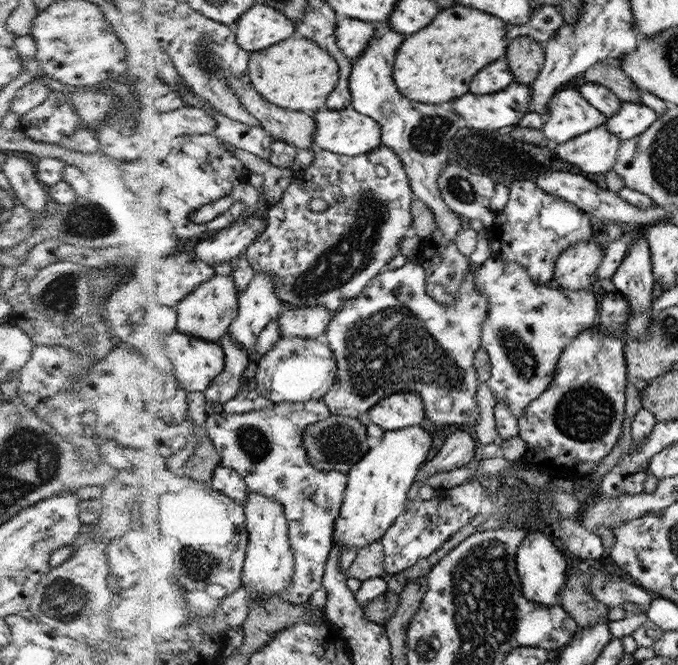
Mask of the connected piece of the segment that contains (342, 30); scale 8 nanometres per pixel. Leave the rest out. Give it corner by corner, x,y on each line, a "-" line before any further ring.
339,16
336,36
338,46
348,58
355,62
364,55
364,51
370,47
381,21
363,21
357,18

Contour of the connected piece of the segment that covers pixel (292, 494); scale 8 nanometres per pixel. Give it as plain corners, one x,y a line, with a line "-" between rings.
322,400
310,402
276,403
273,408
248,412
246,414
214,413
209,414
206,427
222,455
222,465
232,467
246,479
251,491
274,497
286,505
286,515
290,519
290,534
293,550
297,552
297,572
294,585
286,589
284,599
291,606
306,604
312,596
325,586
326,569
336,540
337,520
341,517
342,506
349,485
349,475
343,472
318,470
310,462
309,451
305,444
306,429
310,425
332,417
329,405

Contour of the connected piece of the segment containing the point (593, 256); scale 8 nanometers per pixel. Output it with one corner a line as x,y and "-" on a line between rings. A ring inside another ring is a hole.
595,239
570,246
557,258
553,275
555,285
558,289
588,290
592,286
592,276
596,278
601,259
602,248

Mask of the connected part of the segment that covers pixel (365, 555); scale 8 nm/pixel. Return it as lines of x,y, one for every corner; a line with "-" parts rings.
378,540
362,549
347,574
363,581
380,577
385,585
391,585
394,582
394,574
386,570
386,548
383,540

